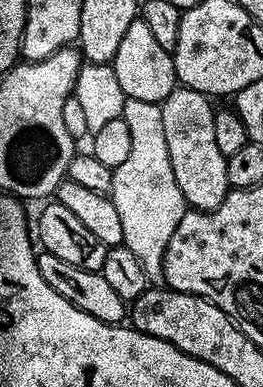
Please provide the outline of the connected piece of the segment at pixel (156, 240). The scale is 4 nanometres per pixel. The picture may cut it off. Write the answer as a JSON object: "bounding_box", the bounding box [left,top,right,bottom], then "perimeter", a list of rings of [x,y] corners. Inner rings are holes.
{"bounding_box":[109,104,187,284],"perimeter":[[[137,104],[131,112],[124,115],[127,128],[131,128],[131,152],[123,164],[113,167],[113,179],[109,189],[109,197],[113,199],[119,211],[119,220],[123,224],[123,244],[143,264],[143,272],[150,283],[157,284],[164,279],[163,256],[167,248],[167,240],[171,240],[175,228],[179,228],[179,220],[183,220],[187,203],[183,192],[179,192],[179,184],[175,181],[175,172],[171,168],[171,156],[167,152],[167,136],[163,136],[163,112],[157,104]]]}

